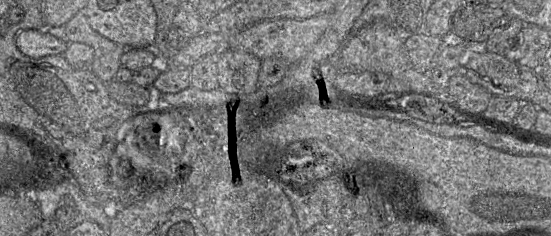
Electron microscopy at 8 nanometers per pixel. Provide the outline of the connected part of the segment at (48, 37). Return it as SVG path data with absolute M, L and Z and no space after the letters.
M48 26L44 30L22 30L16 37L17 48L24 55L36 59L50 55L63 55L67 45L68 43L50 34Z

